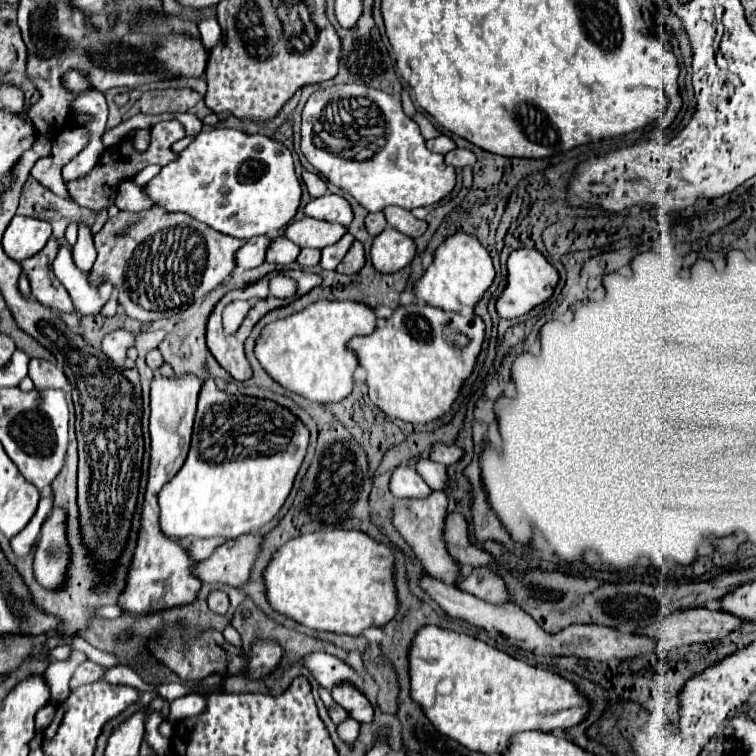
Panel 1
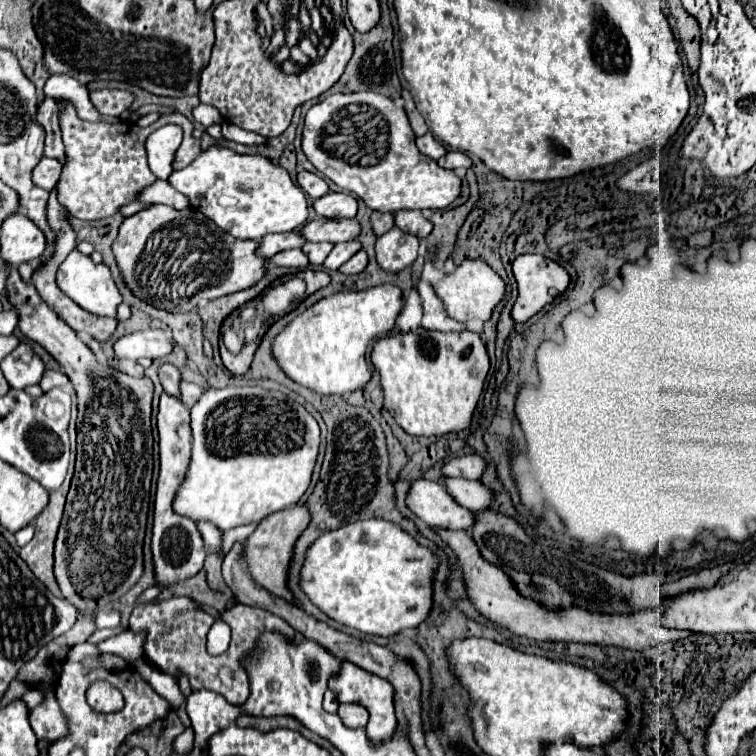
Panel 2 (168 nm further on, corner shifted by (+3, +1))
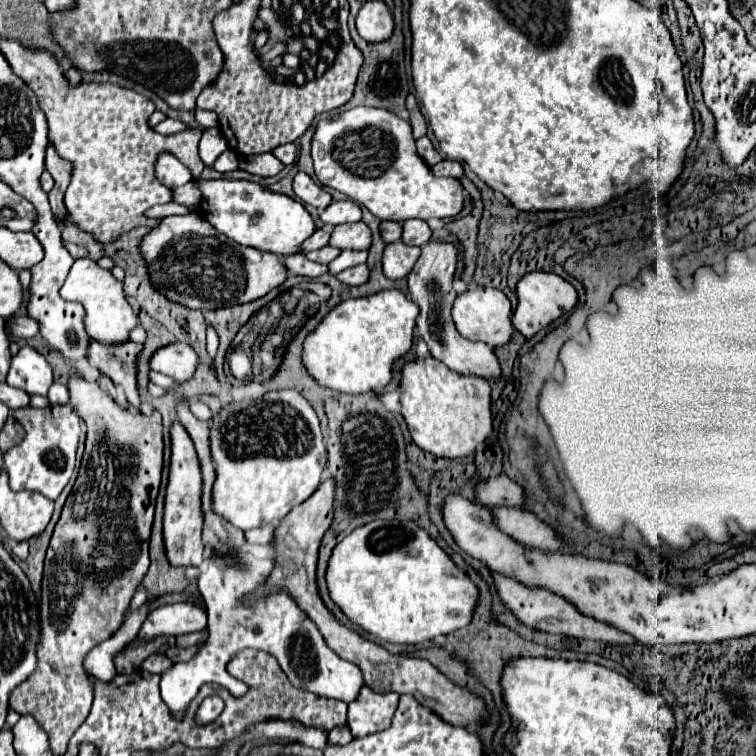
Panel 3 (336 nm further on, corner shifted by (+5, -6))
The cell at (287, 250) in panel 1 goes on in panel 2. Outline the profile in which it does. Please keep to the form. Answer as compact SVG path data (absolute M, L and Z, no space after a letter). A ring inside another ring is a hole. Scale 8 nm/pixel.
M293 248L293 250L285 250L285 252L277 252L271 262L275 266L287 266L287 268L305 268L309 262L307 262L307 256L299 250L299 248Z

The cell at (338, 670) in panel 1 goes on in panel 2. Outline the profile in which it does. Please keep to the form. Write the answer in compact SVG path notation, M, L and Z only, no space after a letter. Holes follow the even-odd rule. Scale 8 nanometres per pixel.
M343 662L339 672L329 680L329 690L333 690L337 694L339 702L359 702L369 710L369 722L365 726L367 730L367 738L371 744L381 744L387 742L397 726L395 720L395 710L393 710L393 688L387 680L365 672L363 668L355 666L353 662Z

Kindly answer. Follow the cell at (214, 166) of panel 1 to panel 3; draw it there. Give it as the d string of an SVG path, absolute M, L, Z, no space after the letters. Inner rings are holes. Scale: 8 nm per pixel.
M211 179L205 183L195 183L203 193L199 213L209 223L213 223L217 231L223 231L227 237L235 239L245 247L255 247L259 251L269 251L287 257L303 253L301 243L315 233L315 223L301 203L281 193L271 193L259 183L229 179Z

